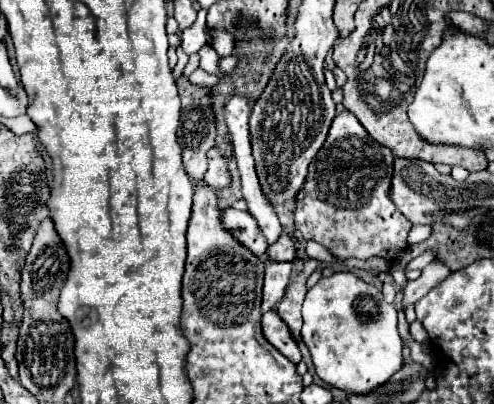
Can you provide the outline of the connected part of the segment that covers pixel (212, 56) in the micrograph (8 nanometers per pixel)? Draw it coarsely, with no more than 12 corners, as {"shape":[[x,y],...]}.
{"shape":[[205,44],[199,50],[201,68],[219,80],[225,74],[219,68],[219,54]]}

